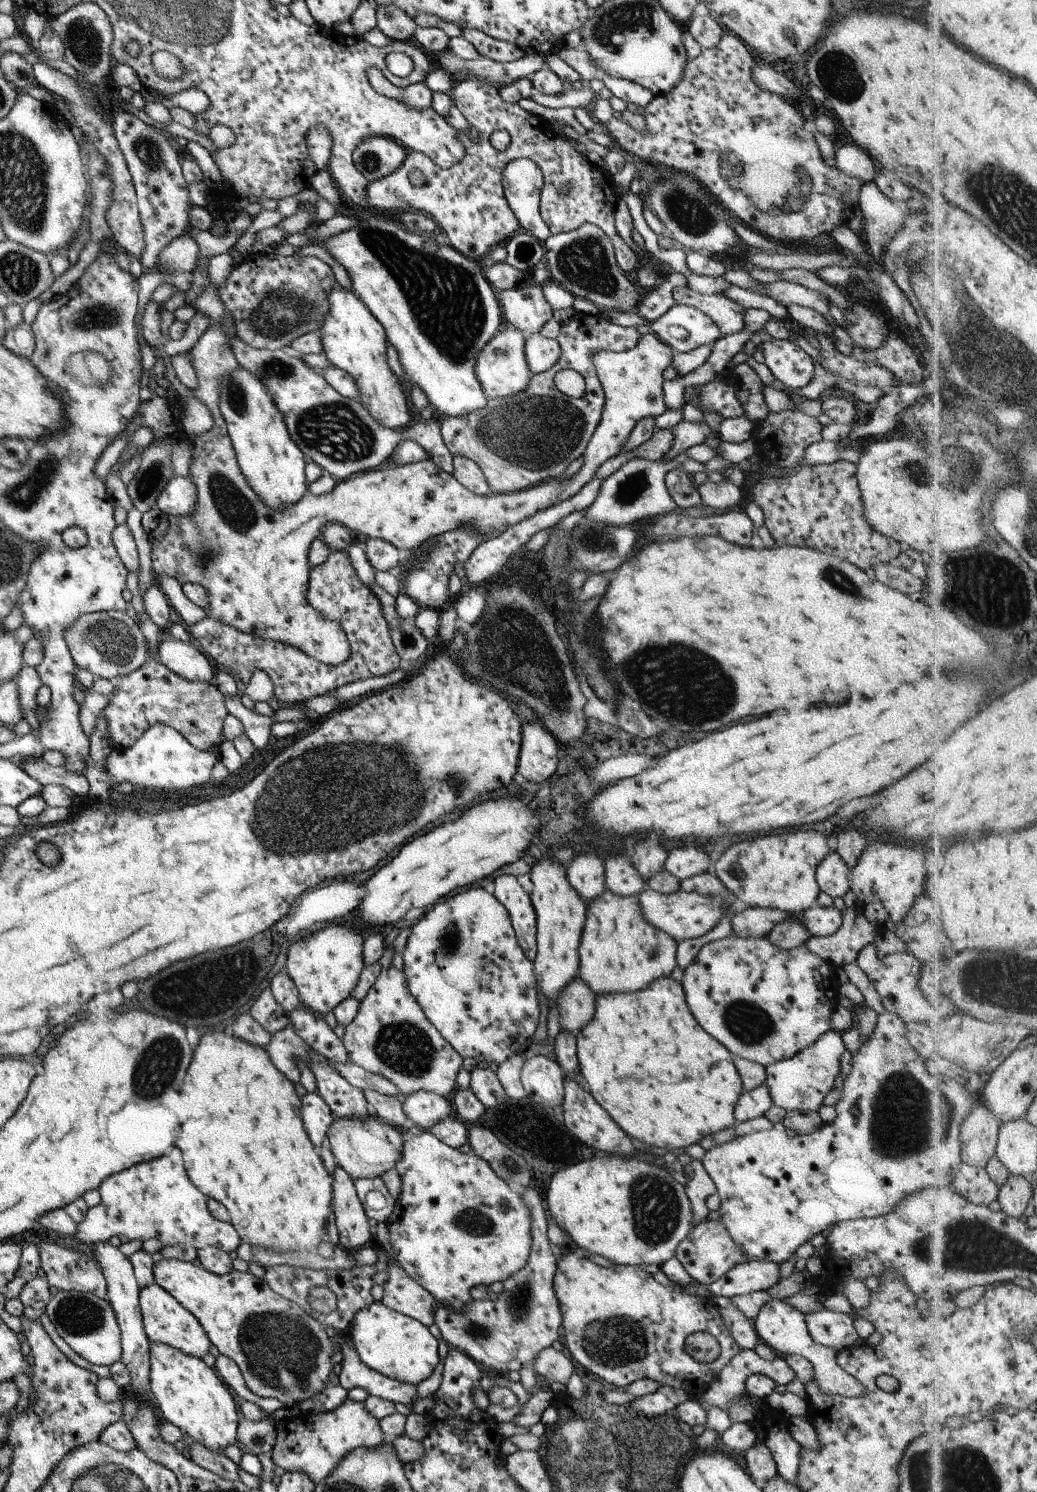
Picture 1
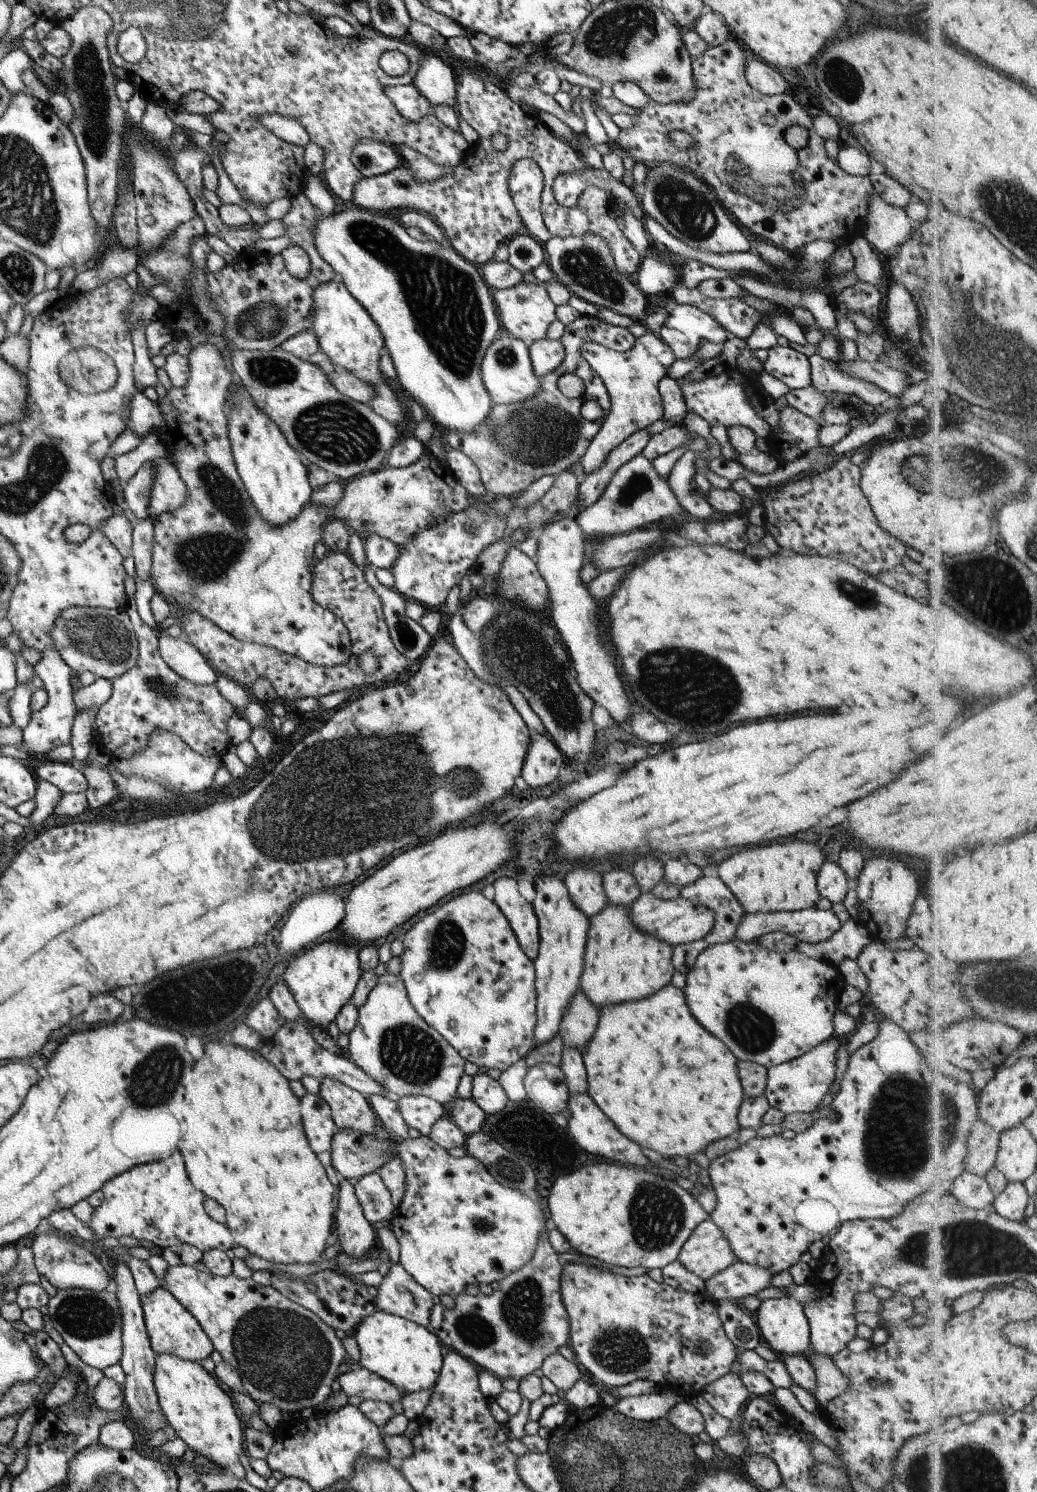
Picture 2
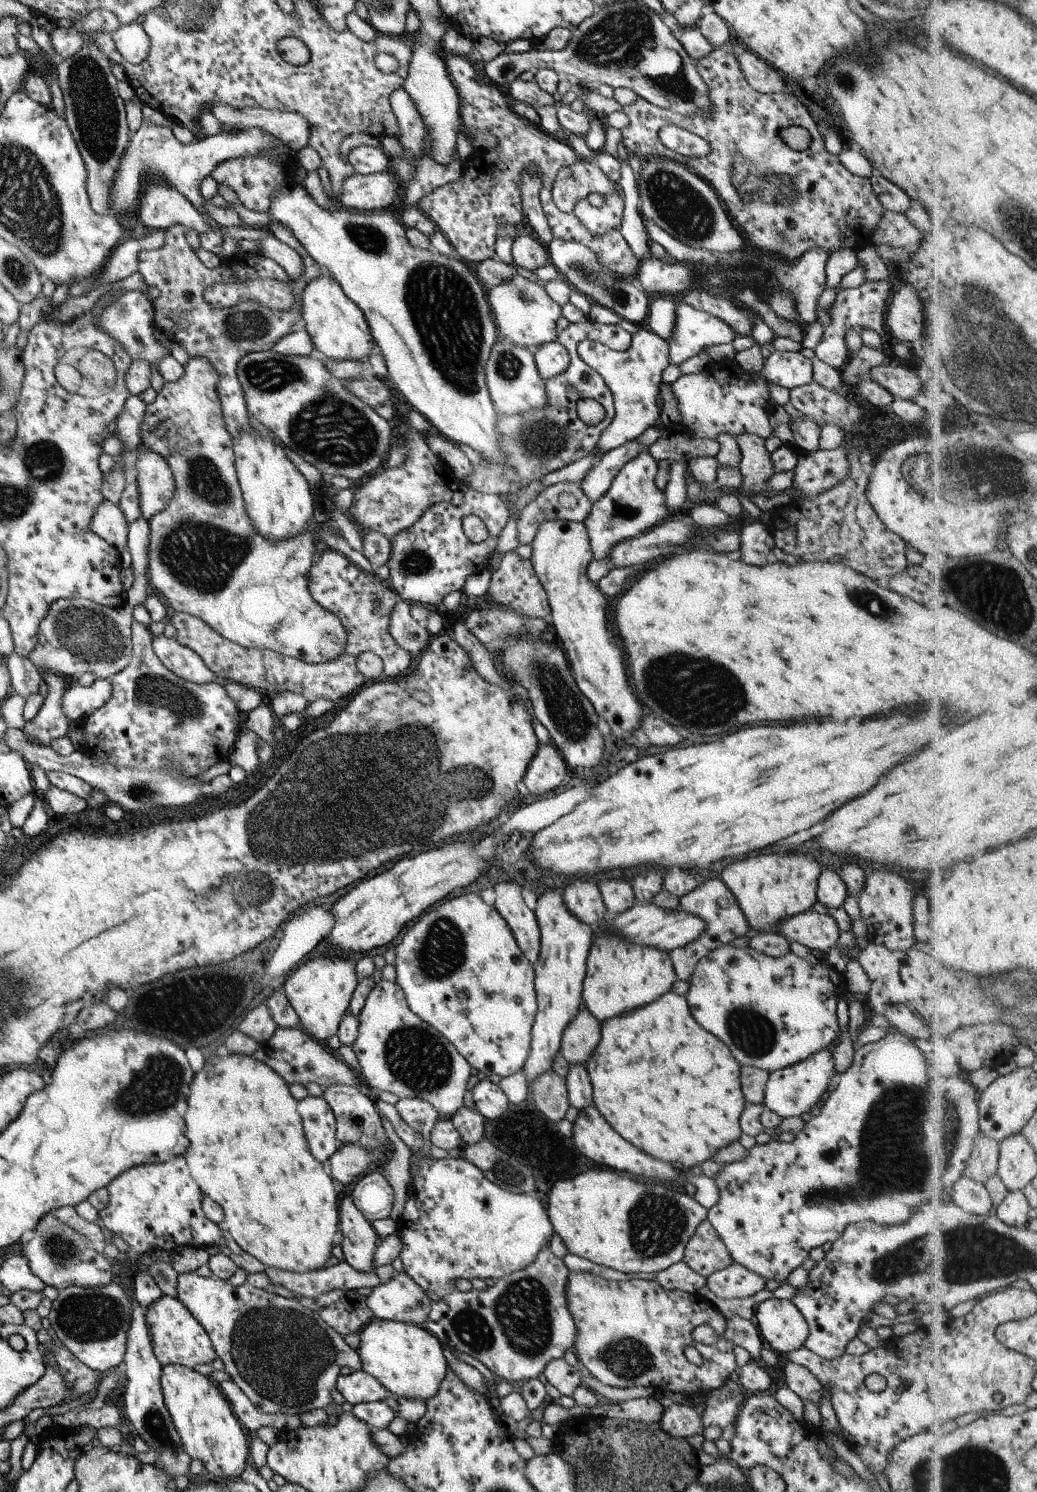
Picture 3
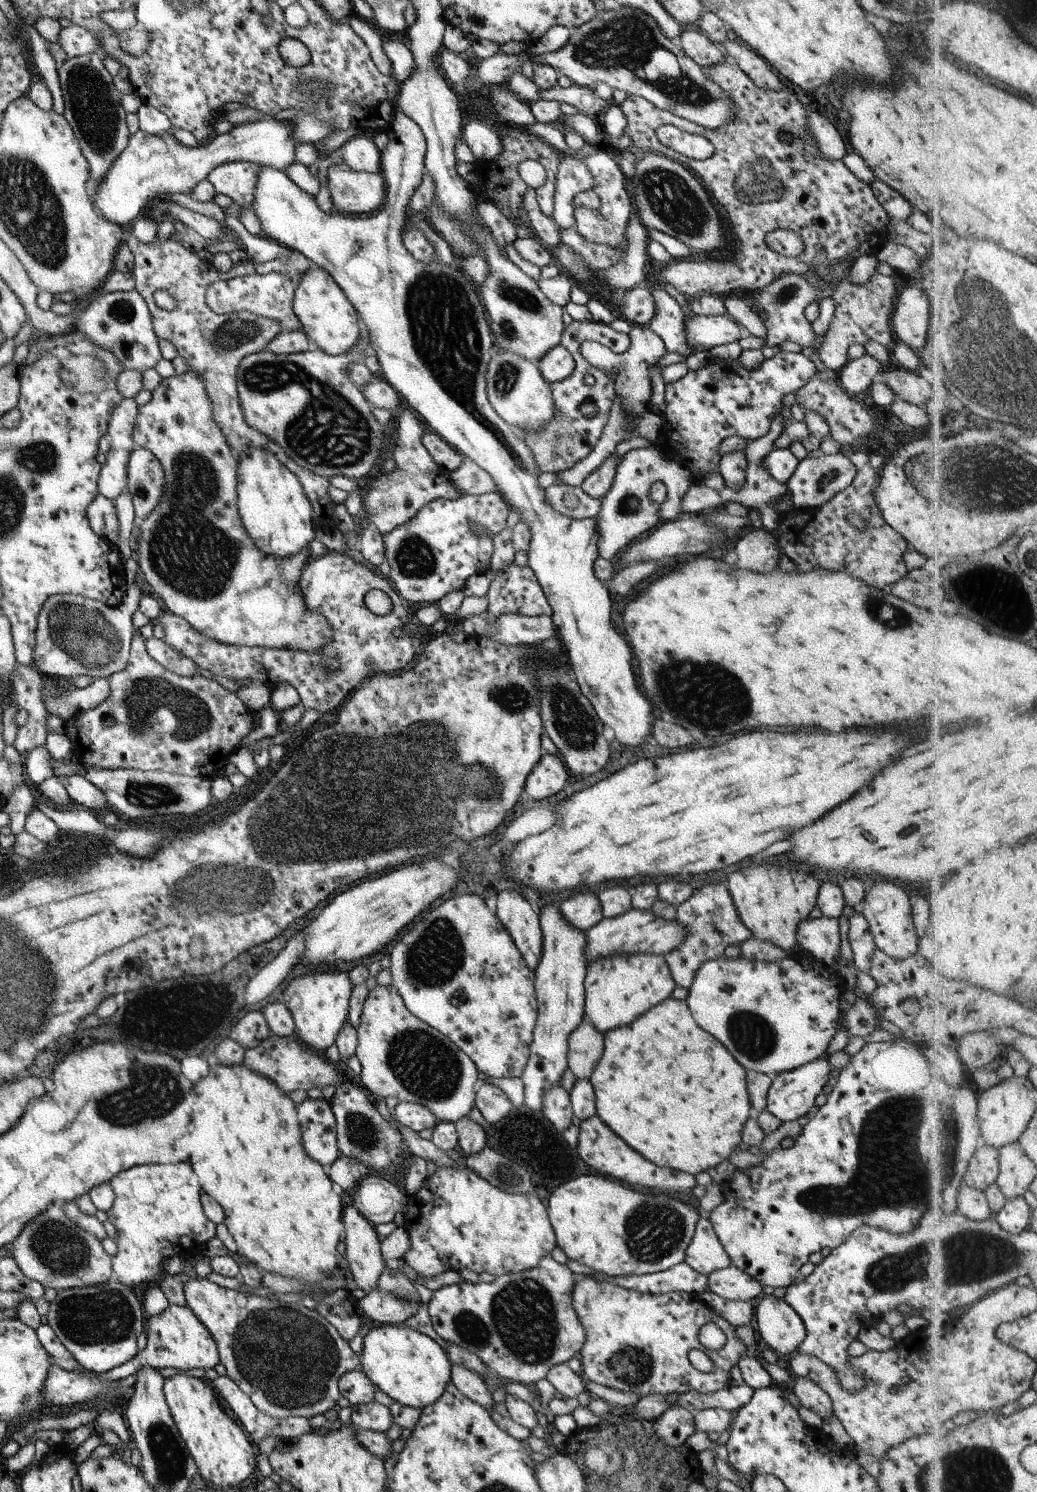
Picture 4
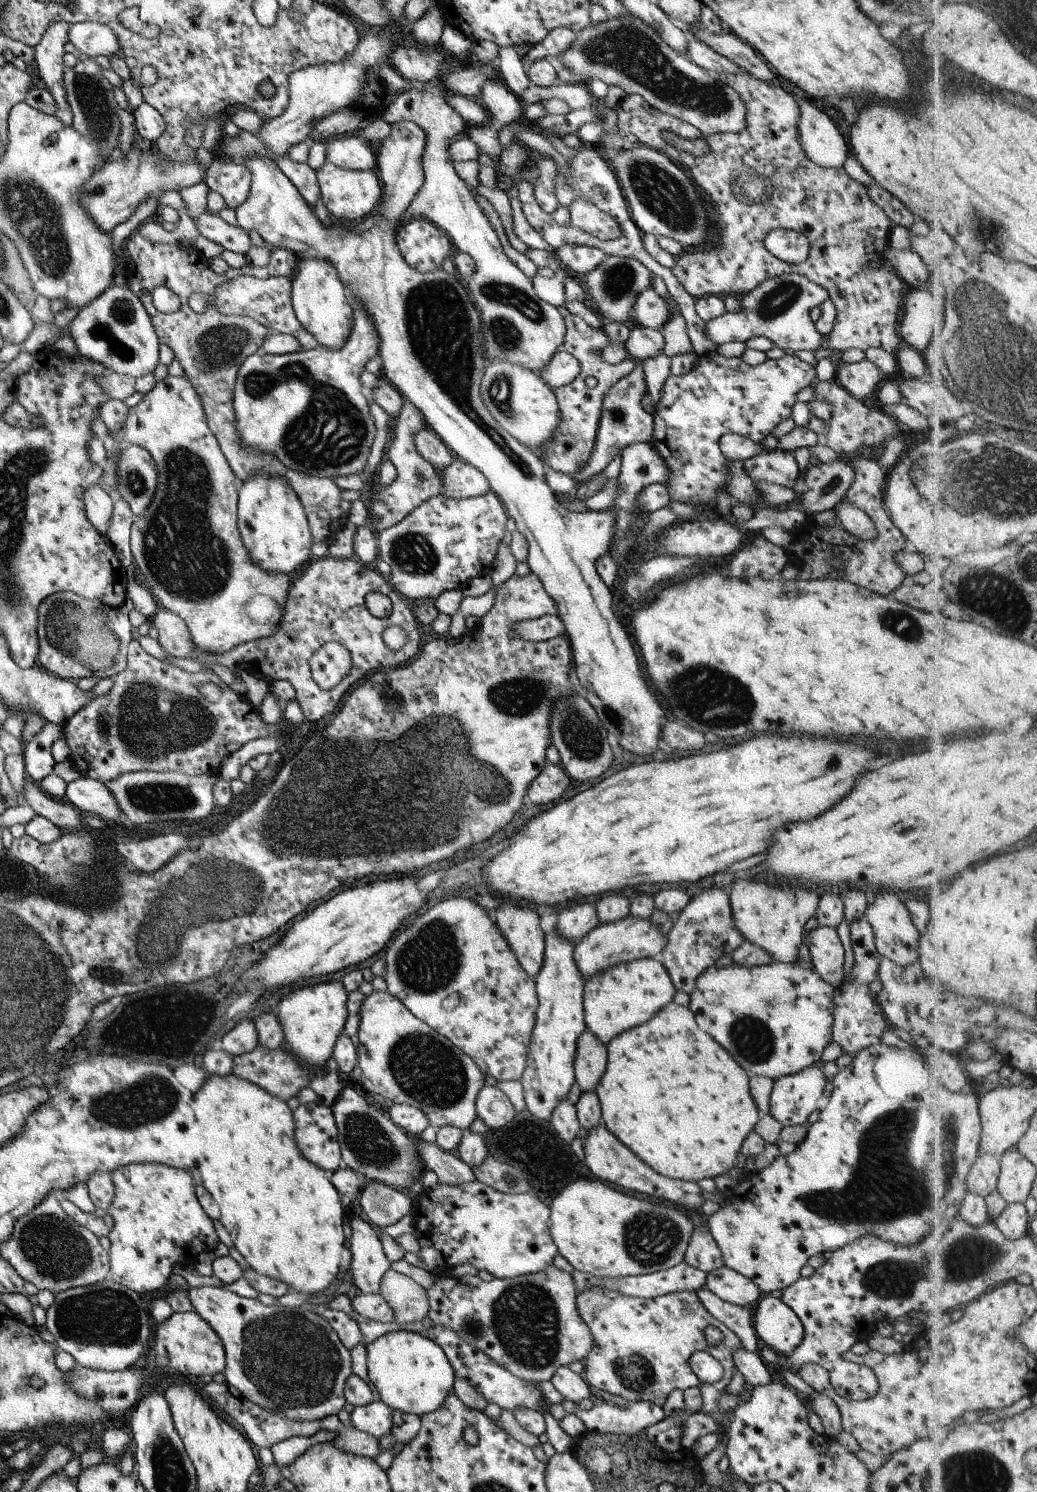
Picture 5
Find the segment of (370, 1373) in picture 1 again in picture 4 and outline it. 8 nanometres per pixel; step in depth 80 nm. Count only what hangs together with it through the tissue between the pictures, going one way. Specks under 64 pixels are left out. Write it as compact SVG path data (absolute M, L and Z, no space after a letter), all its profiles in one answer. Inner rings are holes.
M360 1368L355 1371L347 1371L339 1376L337 1388L340 1395L348 1400L350 1405L362 1405L373 1401L375 1385Z

